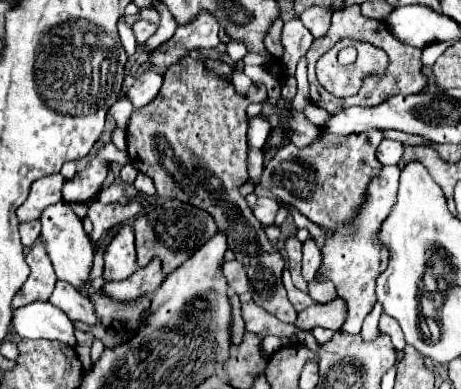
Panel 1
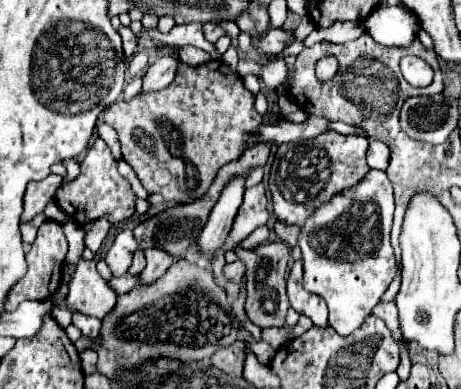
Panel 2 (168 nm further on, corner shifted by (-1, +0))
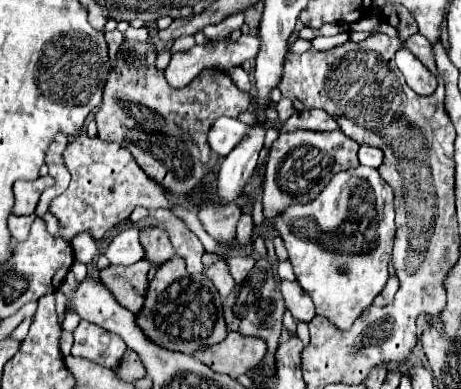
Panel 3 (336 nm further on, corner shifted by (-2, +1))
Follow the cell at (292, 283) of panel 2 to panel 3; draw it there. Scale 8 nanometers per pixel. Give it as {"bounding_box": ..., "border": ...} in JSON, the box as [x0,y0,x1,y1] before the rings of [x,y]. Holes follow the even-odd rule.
{"bounding_box":[281,280,315,322],"border":[[[283,280],[281,282],[281,294],[285,298],[287,310],[293,314],[295,320],[303,320],[303,322],[311,322],[315,316],[315,304],[311,302],[309,294],[293,280]]]}

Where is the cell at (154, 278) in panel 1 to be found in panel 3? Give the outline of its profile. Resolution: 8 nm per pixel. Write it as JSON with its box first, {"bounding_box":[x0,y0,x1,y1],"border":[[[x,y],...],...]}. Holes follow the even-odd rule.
{"bounding_box":[141,226,175,266],"border":[[[161,226],[143,228],[141,230],[141,244],[145,248],[145,258],[153,266],[161,266],[161,264],[165,264],[167,260],[171,260],[175,256],[175,250],[169,242],[169,236]]]}

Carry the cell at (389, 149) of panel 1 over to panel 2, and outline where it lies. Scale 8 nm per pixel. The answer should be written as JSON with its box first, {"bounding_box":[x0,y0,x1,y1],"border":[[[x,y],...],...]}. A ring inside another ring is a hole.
{"bounding_box":[366,141,390,169],"border":[[[370,141],[370,147],[368,147],[368,153],[366,153],[366,161],[372,169],[386,169],[388,167],[388,159],[390,159],[390,149],[386,143],[382,141]]]}

